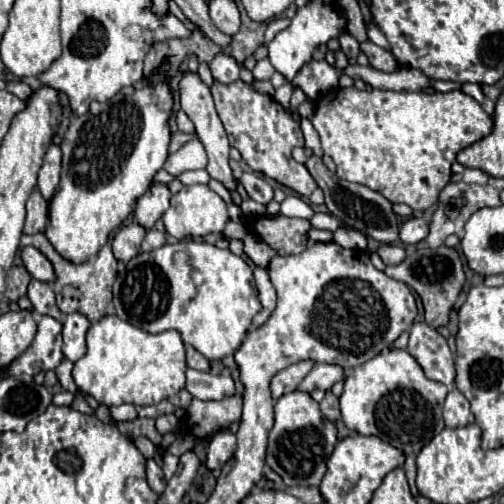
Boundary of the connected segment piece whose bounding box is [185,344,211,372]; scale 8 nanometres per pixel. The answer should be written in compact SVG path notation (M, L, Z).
M185 346L187 350L187 366L189 368L195 368L195 370L203 370L203 372L209 372L211 370L211 360L207 360L203 354L199 354L193 346Z

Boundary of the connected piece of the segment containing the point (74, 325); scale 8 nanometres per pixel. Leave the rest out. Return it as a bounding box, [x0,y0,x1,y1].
[63,314,91,362]

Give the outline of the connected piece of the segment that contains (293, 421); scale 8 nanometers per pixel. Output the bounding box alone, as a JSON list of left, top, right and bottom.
[267,392,337,486]

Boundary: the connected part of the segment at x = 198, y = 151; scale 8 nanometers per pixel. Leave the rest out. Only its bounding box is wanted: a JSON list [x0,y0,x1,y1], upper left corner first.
[165,138,207,176]

